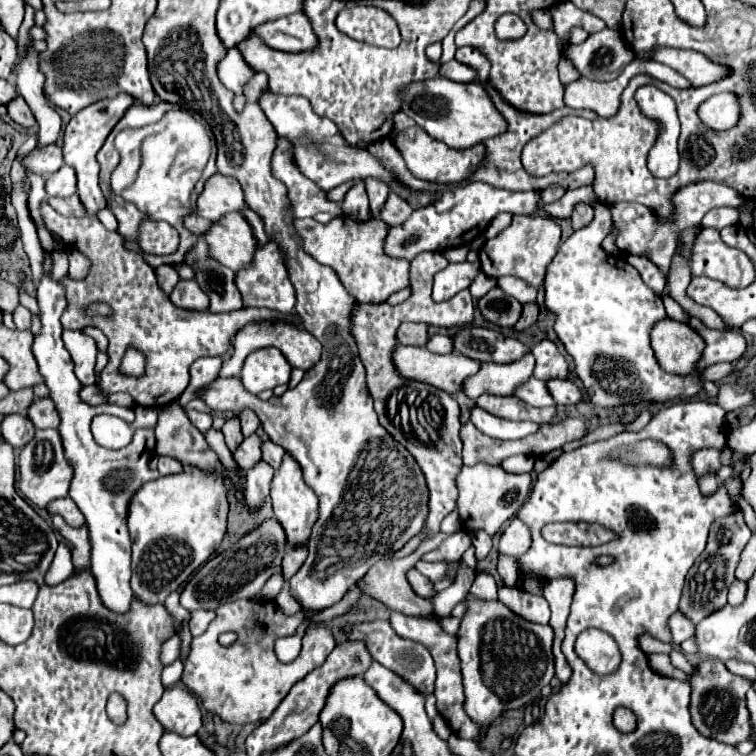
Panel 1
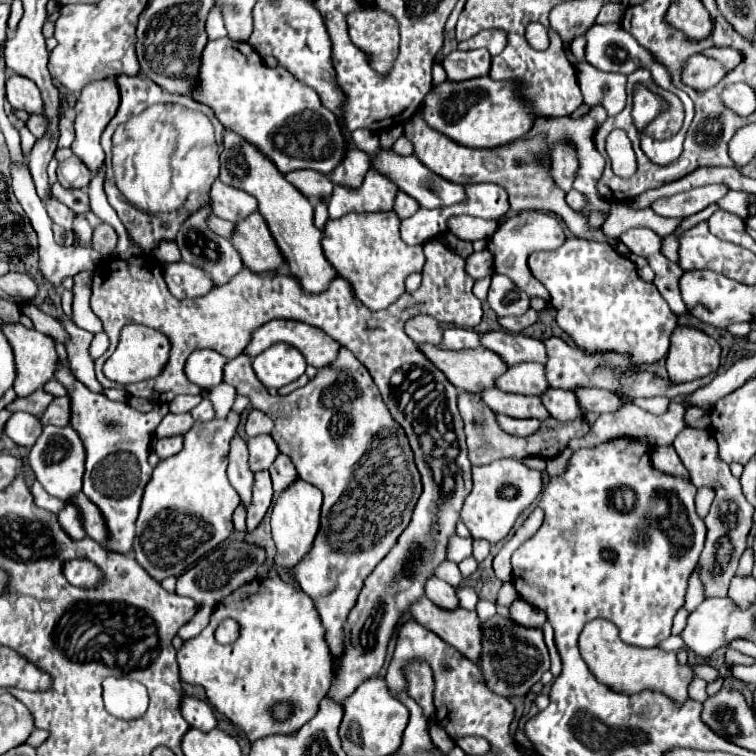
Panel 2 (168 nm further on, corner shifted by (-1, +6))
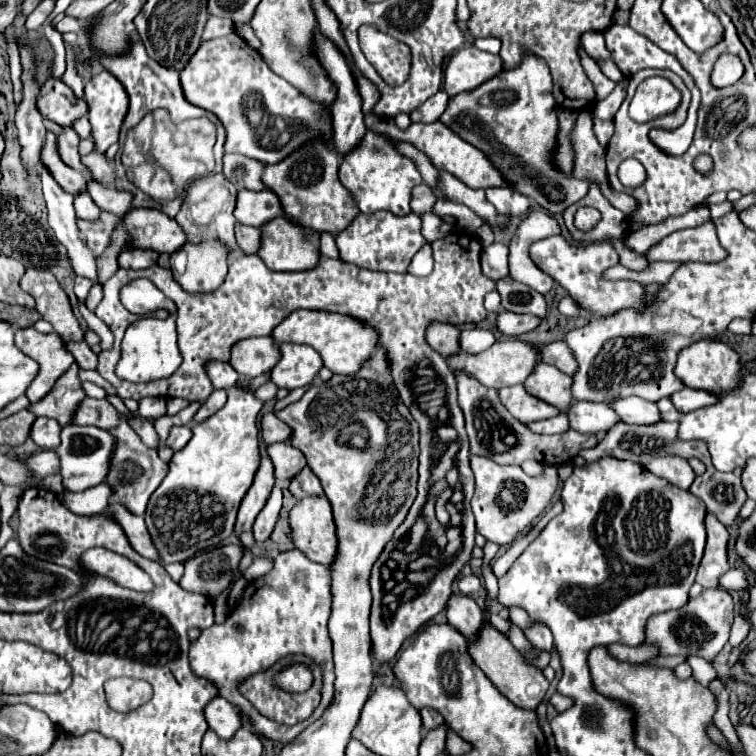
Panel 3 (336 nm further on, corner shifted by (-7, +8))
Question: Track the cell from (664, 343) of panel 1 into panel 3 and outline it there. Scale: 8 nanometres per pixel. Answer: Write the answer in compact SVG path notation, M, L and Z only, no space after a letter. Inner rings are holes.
M701 339L701 341L685 347L679 353L675 375L683 381L685 387L709 391L717 397L725 397L743 385L743 365L739 361L739 355L731 347L727 347L725 343L707 341L707 339Z

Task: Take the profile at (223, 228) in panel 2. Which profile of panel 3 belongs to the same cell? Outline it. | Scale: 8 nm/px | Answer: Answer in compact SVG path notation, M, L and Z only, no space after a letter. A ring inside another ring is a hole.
M237 223L235 225L235 237L239 239L239 249L243 253L257 253L261 247L261 231L255 227L247 227Z

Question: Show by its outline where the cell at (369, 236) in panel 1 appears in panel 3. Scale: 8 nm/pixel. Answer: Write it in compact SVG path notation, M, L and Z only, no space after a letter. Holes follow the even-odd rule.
M377 211L371 215L359 213L355 221L335 237L339 255L347 263L355 263L359 267L367 267L371 271L391 271L391 273L407 273L407 267L413 259L413 255L419 251L421 245L425 245L425 239L421 235L421 219L415 213L409 213L405 217L391 215L389 211Z

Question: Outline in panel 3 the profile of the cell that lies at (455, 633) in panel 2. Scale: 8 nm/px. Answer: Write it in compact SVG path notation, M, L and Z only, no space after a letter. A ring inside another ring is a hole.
M483 625L479 641L469 645L471 657L477 663L477 667L481 667L481 671L493 681L493 685L517 707L521 709L537 709L537 705L545 699L545 693L549 689L549 681L543 677L543 673L529 665L523 655L519 651L515 651L515 647L511 645L511 641L499 633L495 627L491 625Z

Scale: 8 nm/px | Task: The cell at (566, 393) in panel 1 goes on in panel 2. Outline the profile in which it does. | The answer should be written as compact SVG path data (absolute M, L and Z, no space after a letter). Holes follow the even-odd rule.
M573 389L573 393L585 413L613 413L621 407L621 399L615 393L607 393L605 389Z

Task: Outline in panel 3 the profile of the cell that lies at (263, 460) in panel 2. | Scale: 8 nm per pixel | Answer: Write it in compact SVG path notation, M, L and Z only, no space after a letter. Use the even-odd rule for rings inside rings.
M275 443L267 447L267 453L275 465L275 475L277 479L285 479L291 481L295 475L299 475L299 471L307 465L305 457L301 455L299 449L295 449L289 443Z

